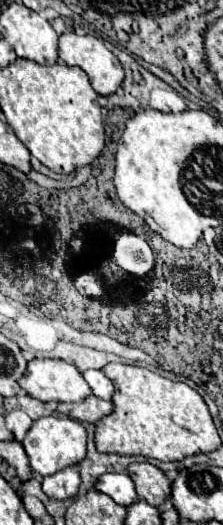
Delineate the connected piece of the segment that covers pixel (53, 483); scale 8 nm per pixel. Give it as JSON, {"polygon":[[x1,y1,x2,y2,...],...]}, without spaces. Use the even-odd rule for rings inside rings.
{"polygon":[[66,467,54,475,44,477,42,491,52,499,68,499,78,493,80,487,80,475,76,467]]}

